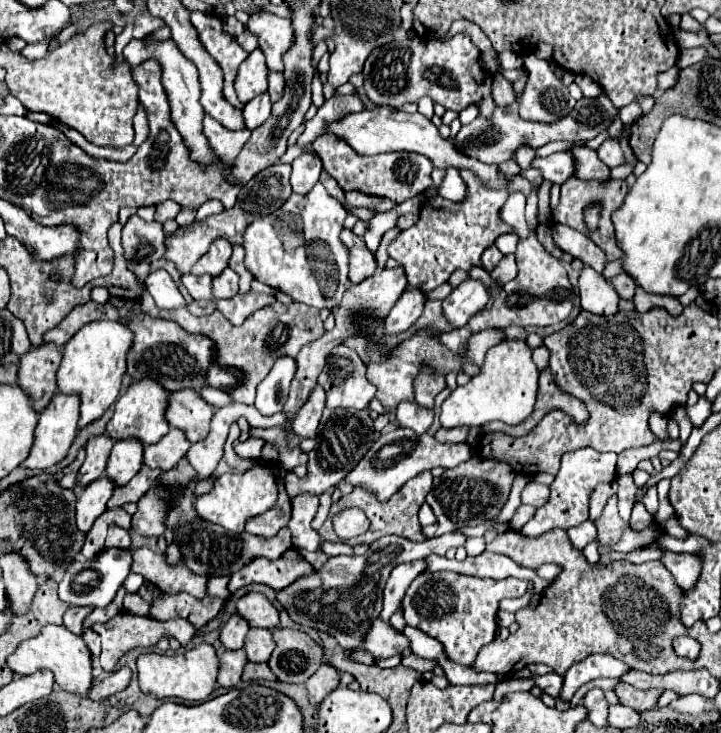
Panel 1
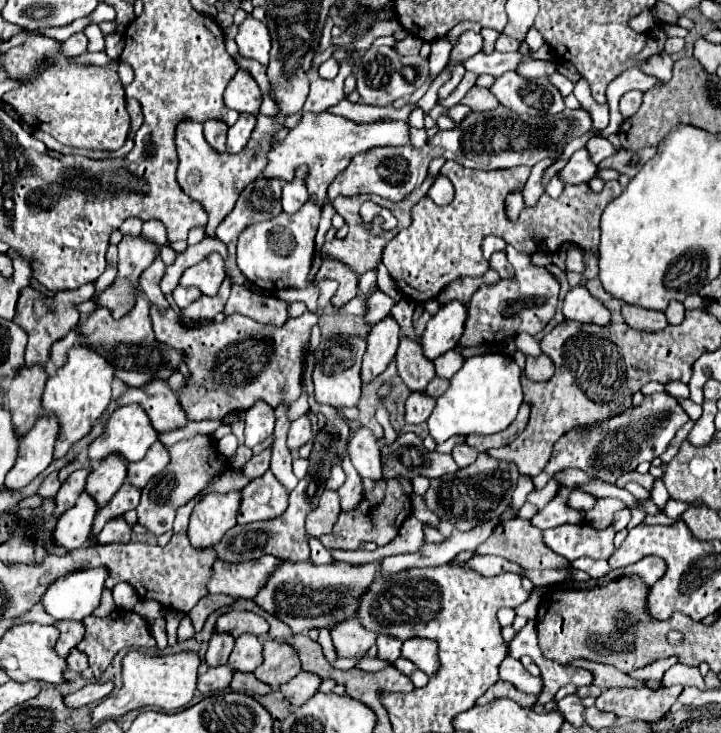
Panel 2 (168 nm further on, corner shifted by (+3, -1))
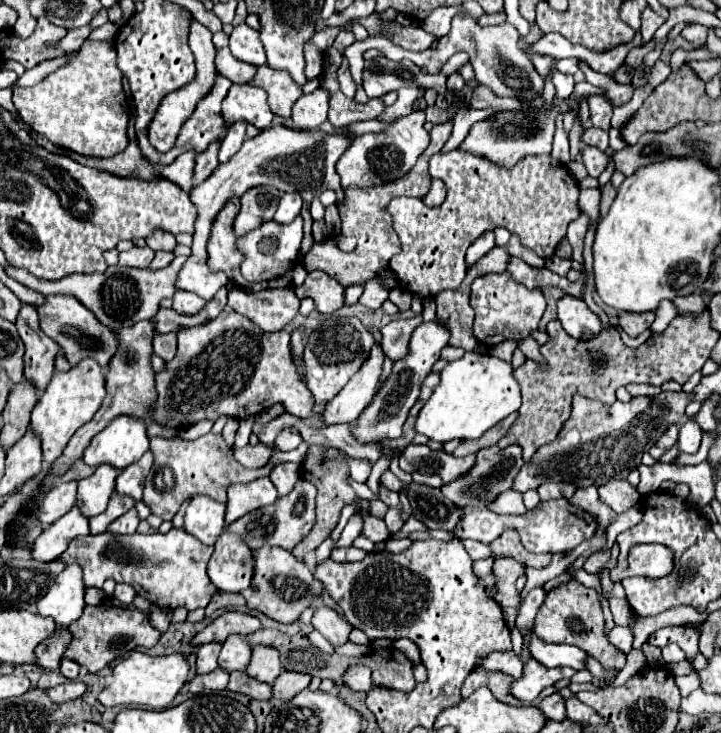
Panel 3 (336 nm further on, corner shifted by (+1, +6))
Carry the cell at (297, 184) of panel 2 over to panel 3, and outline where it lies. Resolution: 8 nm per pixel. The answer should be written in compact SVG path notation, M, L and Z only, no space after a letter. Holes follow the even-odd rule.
M284 193L278 211L274 215L274 221L280 225L288 225L300 215L300 209L302 209L302 197L298 193Z

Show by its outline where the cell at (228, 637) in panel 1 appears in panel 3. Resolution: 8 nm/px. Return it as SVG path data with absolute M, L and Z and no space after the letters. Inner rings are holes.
M208 643L196 649L196 673L210 673L218 667L218 643Z

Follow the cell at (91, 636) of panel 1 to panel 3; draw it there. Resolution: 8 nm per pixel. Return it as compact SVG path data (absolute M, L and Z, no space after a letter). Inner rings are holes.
M62 659L62 665L60 665L60 673L68 679L76 679L78 677L78 671L80 671L80 665L70 661L70 659Z

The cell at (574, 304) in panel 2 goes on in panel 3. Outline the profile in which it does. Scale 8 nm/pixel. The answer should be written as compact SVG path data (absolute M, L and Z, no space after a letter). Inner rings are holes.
M564 295L558 301L558 321L562 323L564 331L574 339L594 339L600 331L598 315L592 313L582 299L570 295Z

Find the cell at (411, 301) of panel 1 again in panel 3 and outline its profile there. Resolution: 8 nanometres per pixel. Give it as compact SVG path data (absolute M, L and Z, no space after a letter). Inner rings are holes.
M374 345L370 361L366 361L362 369L346 383L346 387L332 401L326 403L322 411L322 421L326 425L352 423L362 413L362 407L370 403L370 399L378 389L382 361L384 361L384 351L380 345Z

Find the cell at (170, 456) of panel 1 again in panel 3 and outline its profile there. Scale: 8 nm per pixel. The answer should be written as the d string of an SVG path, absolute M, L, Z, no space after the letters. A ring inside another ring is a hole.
M150 451L146 455L142 455L142 459L138 463L132 463L130 467L126 467L126 471L118 473L116 477L116 493L120 495L128 495L132 497L136 503L142 499L142 489L144 489L144 477L148 475L154 457L150 455Z

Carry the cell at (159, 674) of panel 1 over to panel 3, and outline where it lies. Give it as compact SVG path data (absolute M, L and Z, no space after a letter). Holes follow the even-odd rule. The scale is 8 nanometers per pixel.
M134 651L130 657L122 659L114 669L110 683L98 695L98 701L104 707L116 705L144 705L148 709L166 709L176 693L182 689L188 677L188 663L184 655L166 655L166 657L150 657L146 653Z

